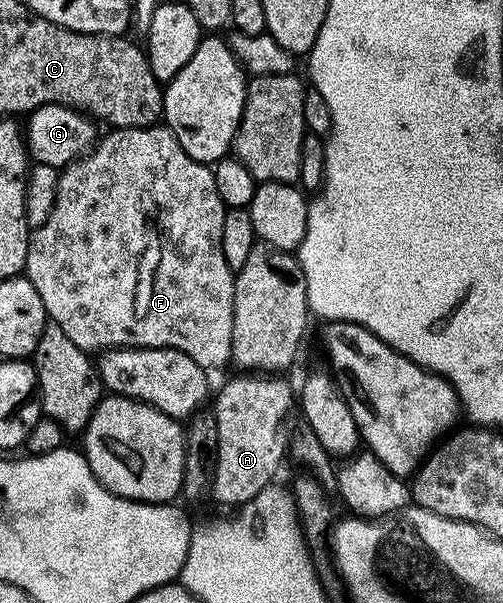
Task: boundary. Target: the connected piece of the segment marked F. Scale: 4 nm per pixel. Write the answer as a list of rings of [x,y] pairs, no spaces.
[[[167,126],[121,127],[107,132],[109,135],[99,140],[96,146],[82,159],[75,159],[69,167],[59,172],[57,193],[53,209],[45,223],[31,232],[28,240],[28,256],[24,271],[26,278],[38,289],[42,305],[48,311],[51,322],[63,329],[66,337],[74,341],[83,351],[100,353],[113,347],[173,347],[186,353],[205,369],[229,366],[232,358],[232,338],[234,337],[234,285],[236,276],[222,257],[222,221],[225,206],[218,197],[218,185],[214,185],[212,167],[194,161],[178,145],[174,133]]]

